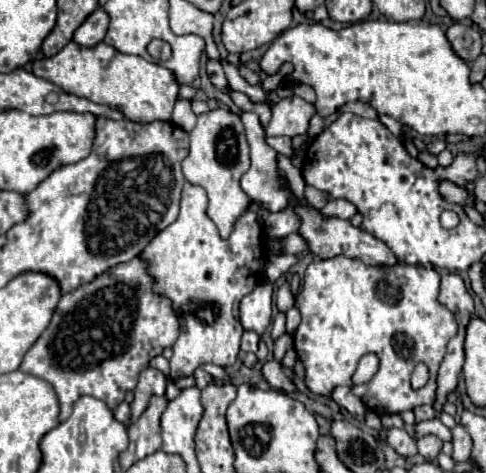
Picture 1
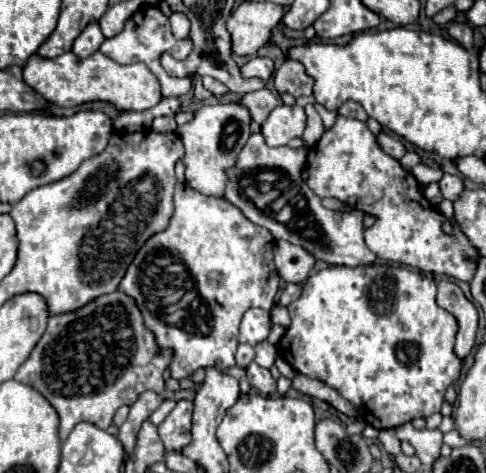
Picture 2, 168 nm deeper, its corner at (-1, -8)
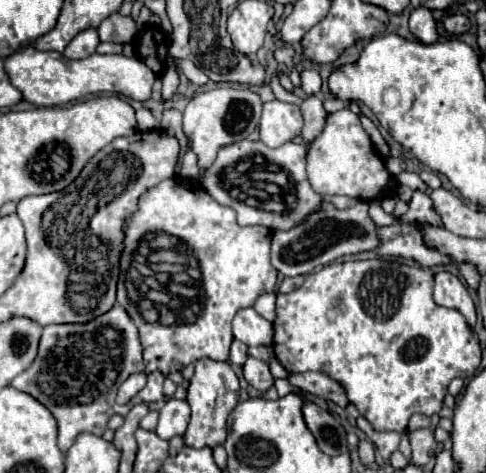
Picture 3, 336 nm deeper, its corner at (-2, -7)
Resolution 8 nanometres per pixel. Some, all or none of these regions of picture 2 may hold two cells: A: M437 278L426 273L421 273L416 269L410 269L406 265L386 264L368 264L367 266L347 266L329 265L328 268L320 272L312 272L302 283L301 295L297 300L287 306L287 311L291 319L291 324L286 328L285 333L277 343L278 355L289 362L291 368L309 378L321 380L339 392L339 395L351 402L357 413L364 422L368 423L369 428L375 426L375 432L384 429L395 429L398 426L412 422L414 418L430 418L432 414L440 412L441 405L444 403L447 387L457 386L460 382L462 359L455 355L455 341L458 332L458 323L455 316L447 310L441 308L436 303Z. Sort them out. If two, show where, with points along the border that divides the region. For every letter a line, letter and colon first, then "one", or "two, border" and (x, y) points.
A: one

